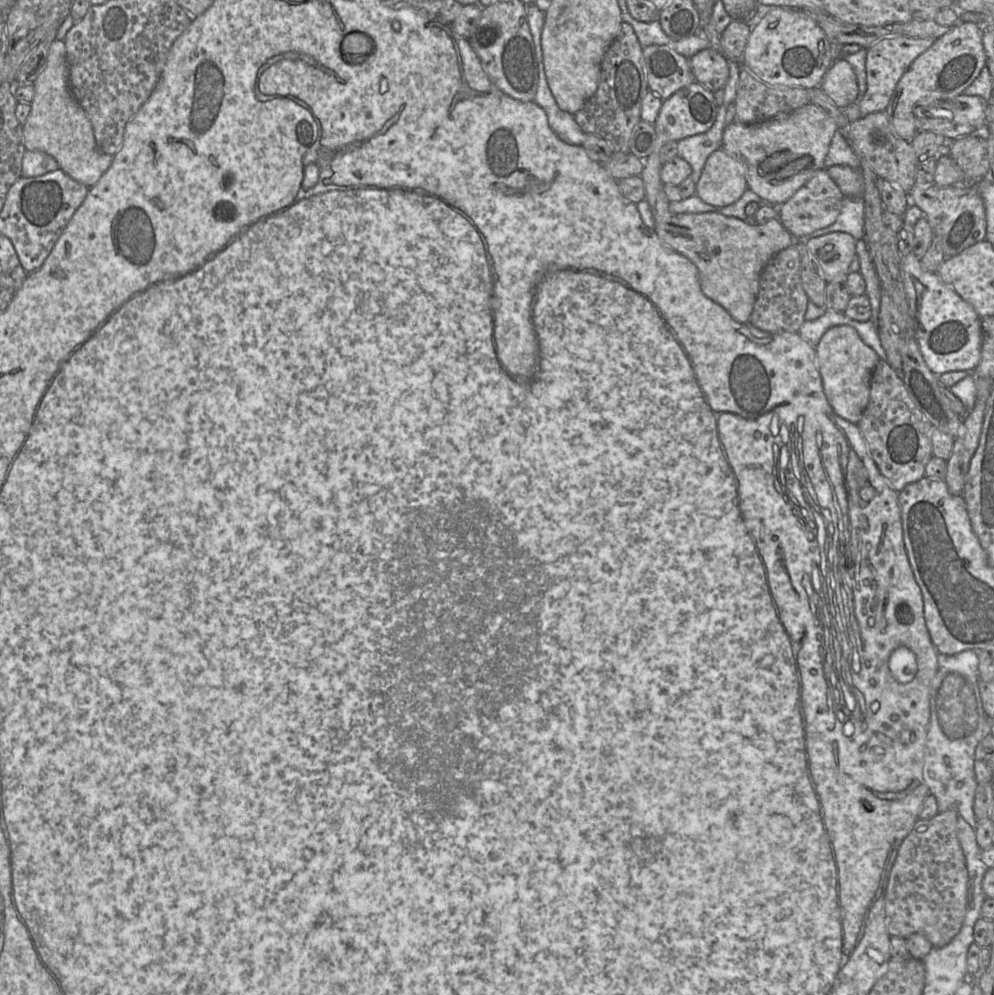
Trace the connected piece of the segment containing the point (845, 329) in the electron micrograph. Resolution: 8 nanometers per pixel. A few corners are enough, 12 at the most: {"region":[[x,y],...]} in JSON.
{"region":[[850,325],[815,347],[827,402],[858,425],[879,356]]}

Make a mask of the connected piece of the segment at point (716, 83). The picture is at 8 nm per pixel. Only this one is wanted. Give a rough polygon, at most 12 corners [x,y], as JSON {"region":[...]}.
{"region":[[711,47],[688,59],[695,81],[722,90],[729,66]]}

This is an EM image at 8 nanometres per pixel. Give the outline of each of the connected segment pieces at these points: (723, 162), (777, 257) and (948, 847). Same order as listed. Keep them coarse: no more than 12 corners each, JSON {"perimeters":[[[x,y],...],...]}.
{"perimeters":[[[718,149],[695,194],[721,208],[747,189],[745,164]],[[791,245],[760,274],[750,317],[771,333],[798,333],[809,298]],[[958,812],[918,819],[884,897],[890,937],[940,948],[960,931],[968,871]]]}

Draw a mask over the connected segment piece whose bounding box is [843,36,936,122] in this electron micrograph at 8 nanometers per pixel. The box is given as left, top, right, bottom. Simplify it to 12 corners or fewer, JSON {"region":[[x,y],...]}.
{"region":[[884,38],[866,49],[867,90],[843,109],[883,112],[934,38]]}

